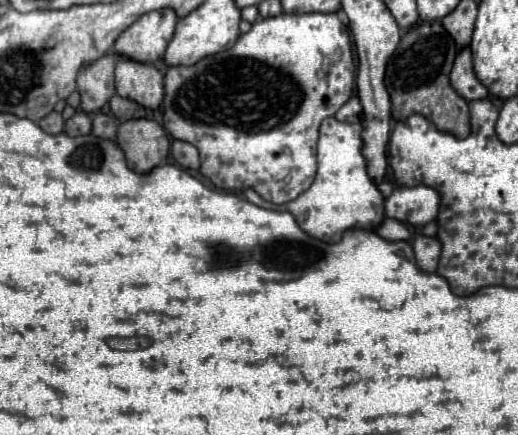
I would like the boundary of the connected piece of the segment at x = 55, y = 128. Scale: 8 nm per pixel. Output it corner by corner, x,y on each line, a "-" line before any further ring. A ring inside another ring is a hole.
51,111
47,117
43,117
43,119
39,121
39,127
41,127
45,133
51,133
51,135
59,135
59,133
63,133
65,121
63,121
63,117
61,117
59,113

